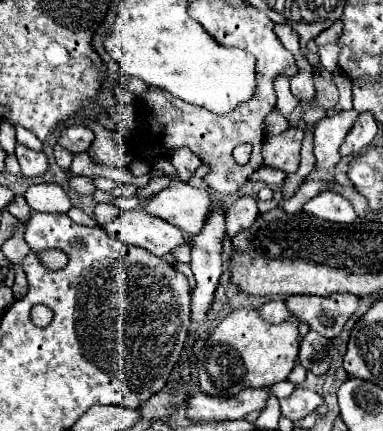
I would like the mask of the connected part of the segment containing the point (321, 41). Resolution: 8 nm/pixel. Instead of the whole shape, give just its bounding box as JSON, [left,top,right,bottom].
[316,22,342,46]

